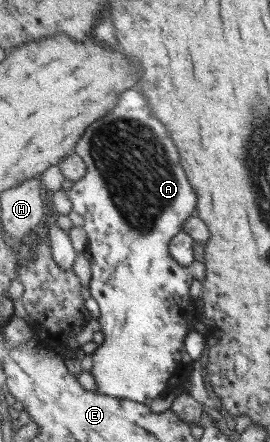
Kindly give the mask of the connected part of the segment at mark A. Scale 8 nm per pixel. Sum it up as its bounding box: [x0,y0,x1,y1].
[69,90,198,404]

